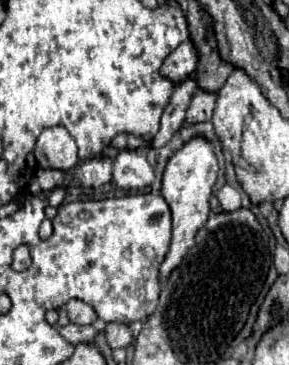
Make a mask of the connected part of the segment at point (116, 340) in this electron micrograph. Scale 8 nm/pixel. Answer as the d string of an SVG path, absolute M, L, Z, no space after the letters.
M112 322L112 324L106 324L106 340L110 348L126 348L128 344L132 344L134 336L126 324Z

